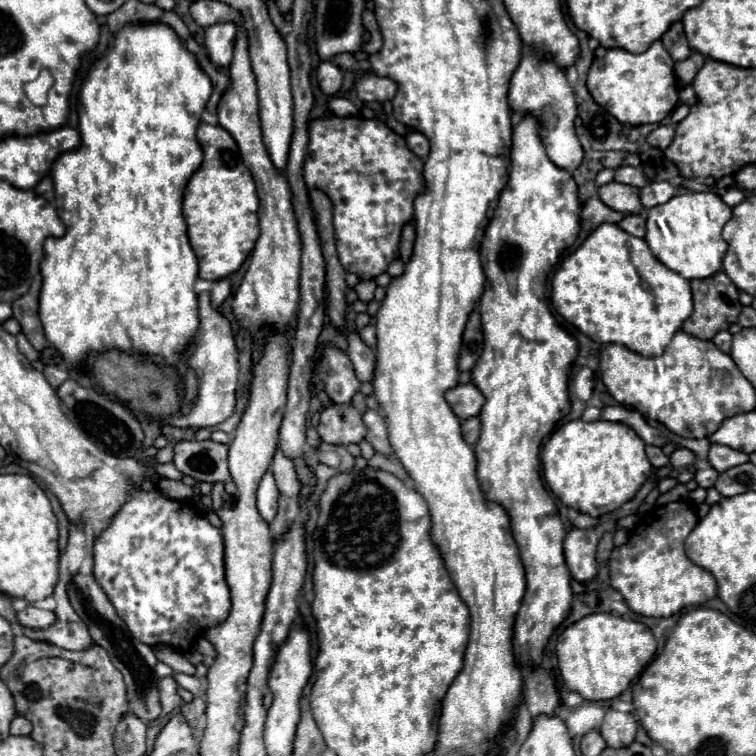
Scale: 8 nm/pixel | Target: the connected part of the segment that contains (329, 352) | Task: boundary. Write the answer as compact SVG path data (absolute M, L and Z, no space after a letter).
M328 346L316 366L318 378L324 382L328 396L336 404L348 404L352 402L354 394L360 390L360 382L356 380L354 368L350 358L338 350Z

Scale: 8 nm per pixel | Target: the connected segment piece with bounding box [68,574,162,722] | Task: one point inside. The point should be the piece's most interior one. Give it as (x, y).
(136, 661)

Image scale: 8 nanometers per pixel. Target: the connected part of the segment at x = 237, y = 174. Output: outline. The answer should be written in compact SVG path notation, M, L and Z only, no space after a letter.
M202 122L196 136L204 152L204 162L186 186L184 218L190 246L200 262L200 278L220 280L240 270L258 240L258 194L250 170L240 160L238 144L222 126Z

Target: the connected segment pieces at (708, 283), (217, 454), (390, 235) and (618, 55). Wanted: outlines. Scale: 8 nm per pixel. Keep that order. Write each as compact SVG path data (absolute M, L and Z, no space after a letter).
M716 272L714 276L704 280L694 280L692 296L694 296L694 312L682 326L686 334L696 336L700 340L712 340L718 332L728 330L730 324L738 322L738 314L742 312L742 304L738 300L738 288L732 284L732 280L728 280L724 272Z
M212 440L204 442L178 442L174 444L174 466L192 476L198 482L228 482L228 444L218 444Z
M330 116L330 118L318 118L318 120L312 120L310 122L310 144L308 144L308 158L306 158L306 164L304 164L304 180L308 184L310 190L322 190L334 204L334 228L336 228L336 246L338 246L338 258L340 258L340 264L356 274L360 280L372 280L376 278L378 274L386 272L390 262L398 258L400 254L400 236L402 236L402 228L414 220L414 200L416 196L420 196L424 190L426 190L426 184L424 184L424 160L418 158L406 144L406 140L402 136L398 136L396 132L392 132L382 120L378 118L372 118L372 120L366 120L366 118L360 118L360 116L348 116L348 118L338 118L338 116Z
M658 40L642 54L614 48L608 50L604 58L594 58L588 72L588 90L596 104L606 108L620 124L630 126L662 122L678 106L674 62Z

